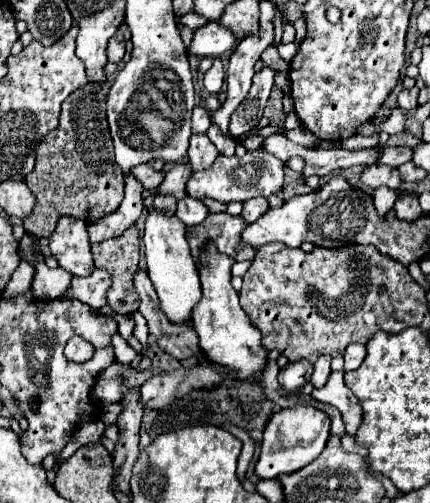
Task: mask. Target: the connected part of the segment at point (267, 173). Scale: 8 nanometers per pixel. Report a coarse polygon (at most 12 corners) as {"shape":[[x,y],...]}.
{"shape":[[263,148],[193,172],[185,192],[223,204],[279,194],[285,164]]}

